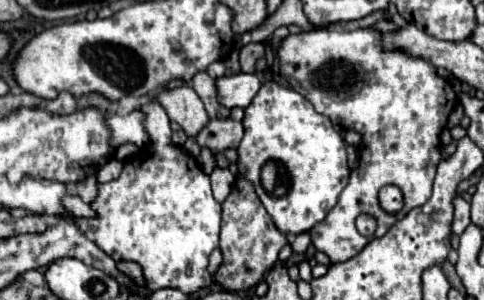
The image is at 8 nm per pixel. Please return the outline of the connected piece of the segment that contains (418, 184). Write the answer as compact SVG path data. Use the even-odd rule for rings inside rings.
M362 28L354 32L346 30L310 30L288 34L278 46L278 62L280 76L284 76L290 84L292 78L298 82L300 92L308 98L320 114L326 114L334 124L346 130L356 130L362 134L360 162L356 170L350 174L348 186L342 190L338 204L330 210L330 214L314 226L312 244L316 250L328 254L330 262L346 262L356 256L370 240L360 236L354 230L354 220L358 214L370 214L378 220L378 228L374 238L380 238L388 232L392 224L404 218L412 208L422 206L432 192L432 180L436 174L436 166L440 162L440 132L446 126L448 114L456 106L456 92L452 86L436 74L436 68L424 60L416 60L406 56L404 52L384 52L382 50L382 32L372 28ZM394 184L404 194L404 206L396 214L388 214L382 210L378 202L378 192L382 186Z

